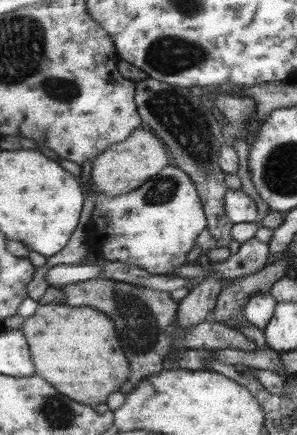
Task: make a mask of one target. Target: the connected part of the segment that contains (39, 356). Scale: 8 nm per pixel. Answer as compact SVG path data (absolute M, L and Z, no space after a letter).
M41 304L34 316L24 319L22 334L26 338L34 364L38 364L36 375L42 378L50 378L58 390L71 399L82 402L90 402L93 407L100 402L106 402L106 398L116 392L130 376L130 362L126 360L124 350L120 348L120 340L114 328L114 322L110 316L101 310L94 310L89 306L70 306L64 304Z

